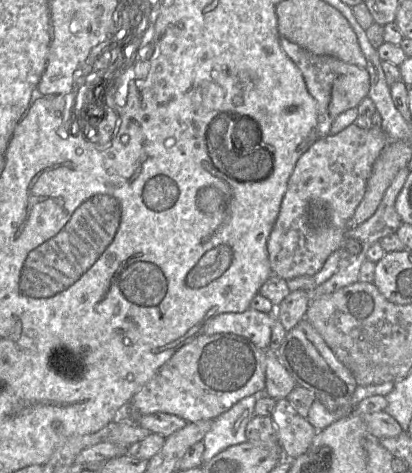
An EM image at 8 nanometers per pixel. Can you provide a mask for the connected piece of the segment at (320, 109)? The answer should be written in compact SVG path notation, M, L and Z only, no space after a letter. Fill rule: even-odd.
M280 37L280 45L287 56L300 69L307 89L316 101L318 136L330 135L334 120L348 109L356 108L370 89L370 75L366 68L343 62L333 56L311 53L294 42Z

